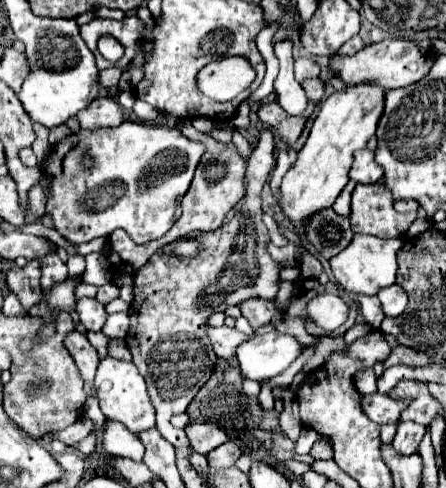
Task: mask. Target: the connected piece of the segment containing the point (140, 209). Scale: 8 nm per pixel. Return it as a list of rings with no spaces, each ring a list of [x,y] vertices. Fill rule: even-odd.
[[[127,120],[117,128],[71,134],[45,160],[45,172],[53,178],[47,212],[53,218],[55,230],[75,244],[109,236],[117,228],[127,230],[137,244],[161,238],[175,222],[179,200],[193,180],[203,152],[203,144],[181,140],[181,132],[177,130]],[[85,152],[95,162],[91,170],[83,170],[81,166]]]

